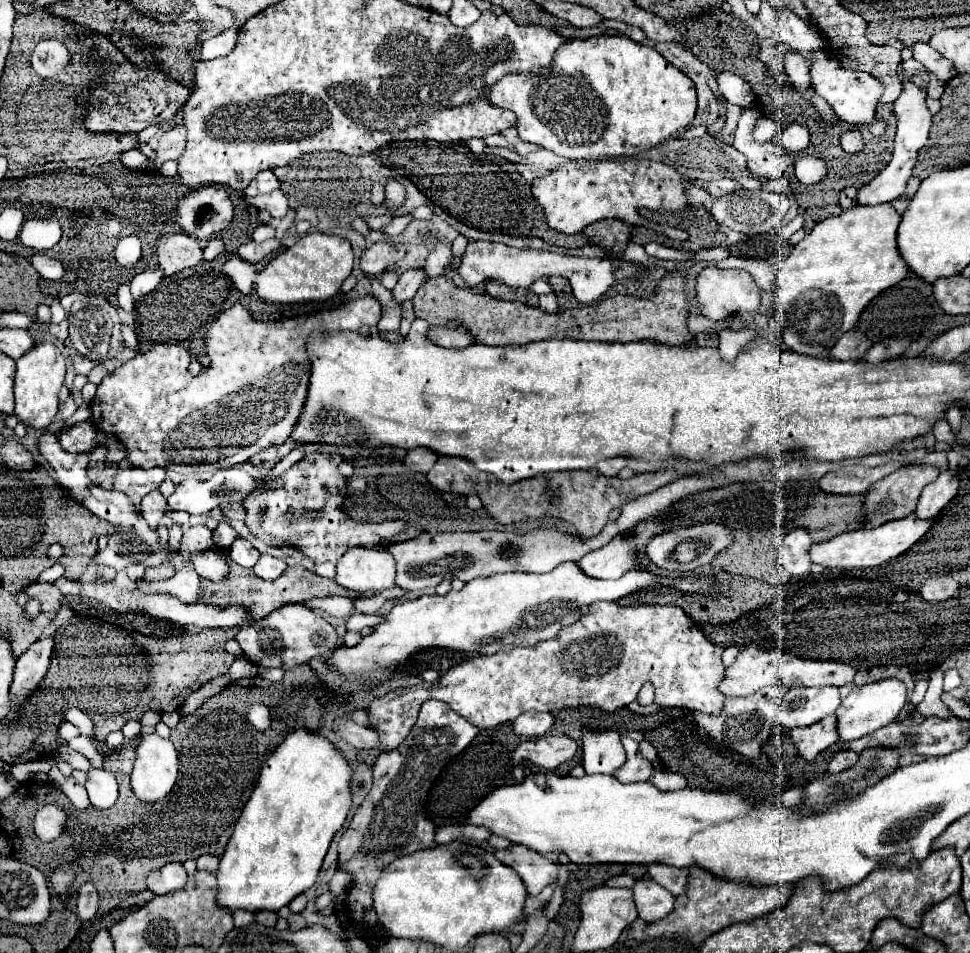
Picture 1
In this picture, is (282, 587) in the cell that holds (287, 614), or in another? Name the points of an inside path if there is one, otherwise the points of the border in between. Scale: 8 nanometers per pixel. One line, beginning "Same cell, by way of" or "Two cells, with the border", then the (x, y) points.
Two cells, with the border (251, 622), (256, 622), (260, 619), (263, 619), (272, 611), (278, 610), (280, 607), (282, 607), (282, 605), (294, 603), (304, 604)

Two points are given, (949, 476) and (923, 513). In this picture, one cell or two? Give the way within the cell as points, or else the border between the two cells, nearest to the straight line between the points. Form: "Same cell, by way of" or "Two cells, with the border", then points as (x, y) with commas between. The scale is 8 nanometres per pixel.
Same cell, by way of (926, 502)

